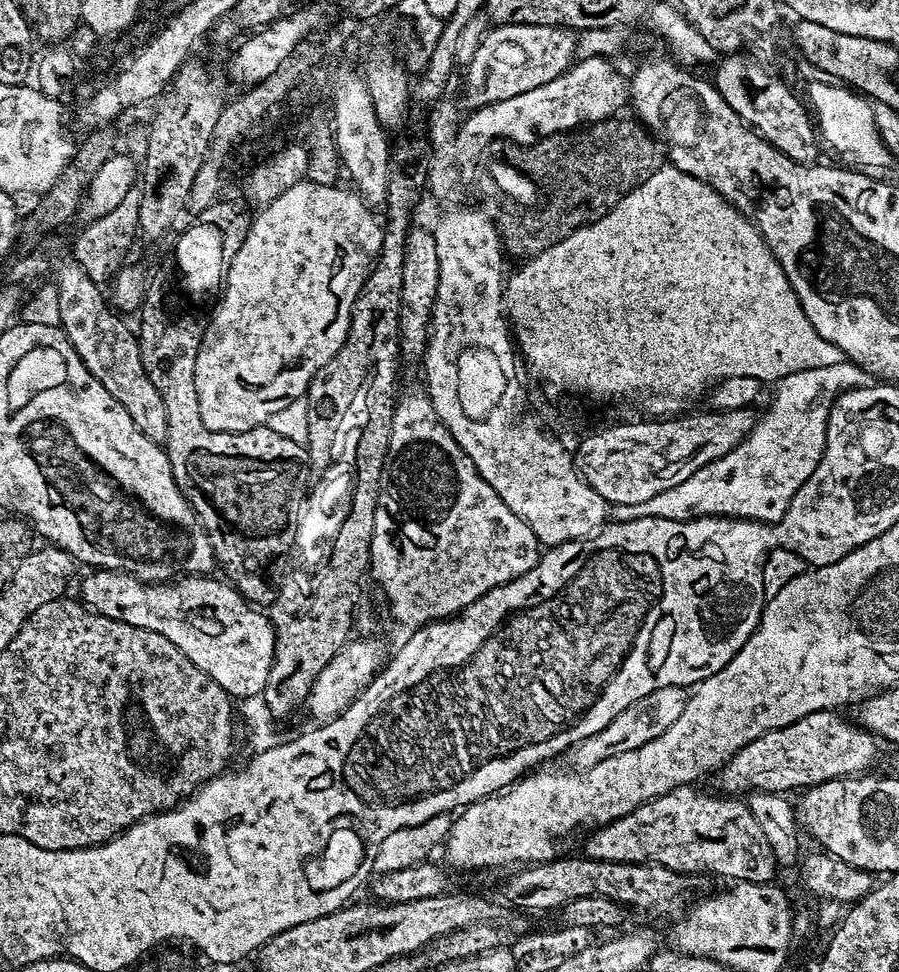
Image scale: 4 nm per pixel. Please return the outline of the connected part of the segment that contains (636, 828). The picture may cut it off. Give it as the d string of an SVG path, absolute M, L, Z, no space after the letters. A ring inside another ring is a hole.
M696 786L672 788L666 794L639 804L630 814L599 825L587 833L589 836L584 844L583 855L589 860L606 860L614 864L657 864L685 874L709 872L712 876L725 876L729 882L767 884L775 881L778 853L747 803L724 794L711 796L698 789Z

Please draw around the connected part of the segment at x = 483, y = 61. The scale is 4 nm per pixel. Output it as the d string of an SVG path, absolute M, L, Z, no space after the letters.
M498 24L489 27L473 60L466 66L472 72L482 68L484 76L480 76L480 88L488 88L488 96L472 100L472 110L486 107L484 100L489 104L502 102L535 87L545 86L567 72L578 56L576 40L572 36L575 35L569 29L545 24Z

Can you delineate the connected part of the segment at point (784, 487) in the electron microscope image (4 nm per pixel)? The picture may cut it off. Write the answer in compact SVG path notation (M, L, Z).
M845 362L802 370L789 376L783 376L775 385L776 393L772 396L772 408L768 408L757 419L747 438L728 454L702 466L686 482L678 482L670 490L662 490L650 502L621 504L618 512L625 520L638 518L670 518L671 520L694 520L697 516L734 516L738 520L759 520L761 522L779 522L786 514L788 503L794 494L814 474L826 446L826 426L828 411L837 403L839 392L848 392L851 388L868 388L874 384L874 378L857 364Z

